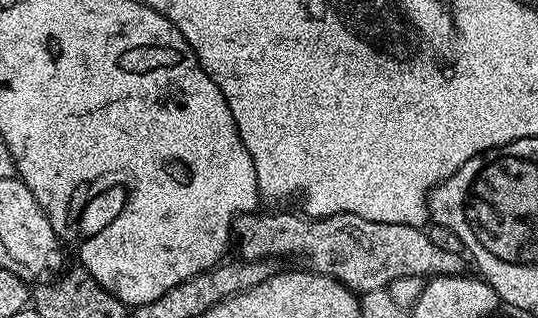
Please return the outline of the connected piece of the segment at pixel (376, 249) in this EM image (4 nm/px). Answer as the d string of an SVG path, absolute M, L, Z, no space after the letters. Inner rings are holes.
M270 212L261 224L263 232L270 231L287 235L288 247L297 247L297 255L314 252L317 237L317 254L313 261L316 272L324 273L340 281L347 288L364 295L384 290L400 277L417 275L433 278L454 276L462 272L462 254L443 251L431 243L428 232L416 225L396 225L395 223L375 223L359 215L340 213L330 217L313 219L304 225L293 213Z

